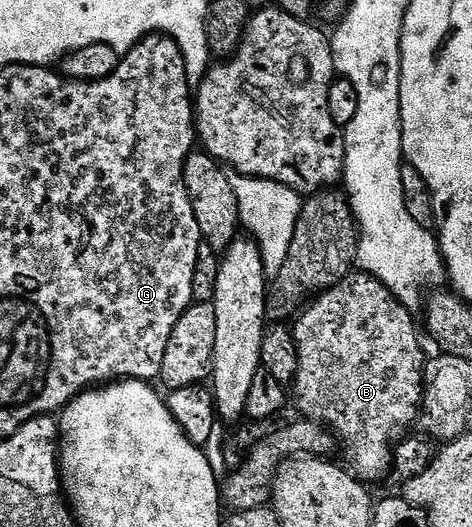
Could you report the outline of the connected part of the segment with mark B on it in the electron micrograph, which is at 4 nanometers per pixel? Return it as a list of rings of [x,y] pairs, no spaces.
[[[353,271],[335,287],[326,289],[308,307],[302,308],[301,318],[291,325],[298,355],[295,388],[297,401],[305,412],[302,414],[345,440],[346,466],[353,476],[365,483],[388,474],[394,441],[419,417],[427,356],[421,350],[421,337],[409,313],[412,313],[410,306],[383,287],[383,283],[368,273]]]

